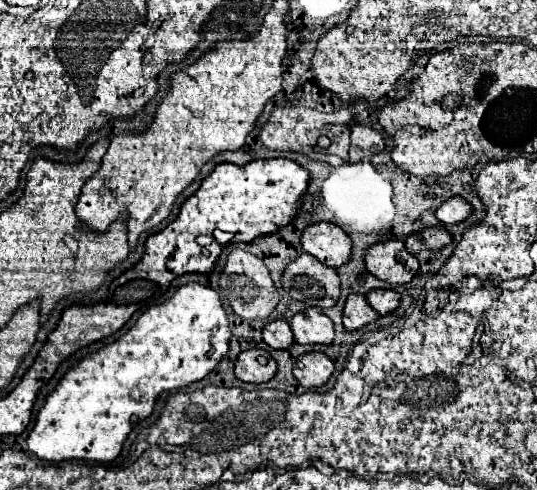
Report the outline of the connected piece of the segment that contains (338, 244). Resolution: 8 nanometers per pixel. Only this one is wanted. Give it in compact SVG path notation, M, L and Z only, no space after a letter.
M312 224L302 234L302 246L308 254L330 268L340 268L350 260L352 242L336 224Z

